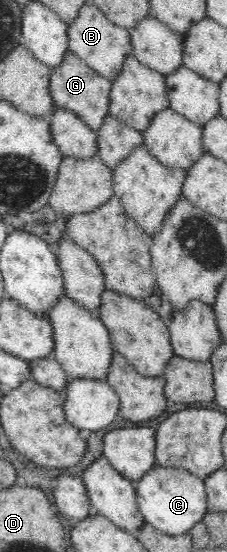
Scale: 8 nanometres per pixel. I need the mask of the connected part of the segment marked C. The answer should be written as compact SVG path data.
M156 465L133 483L136 503L145 522L169 536L188 533L209 509L204 480L184 468Z

